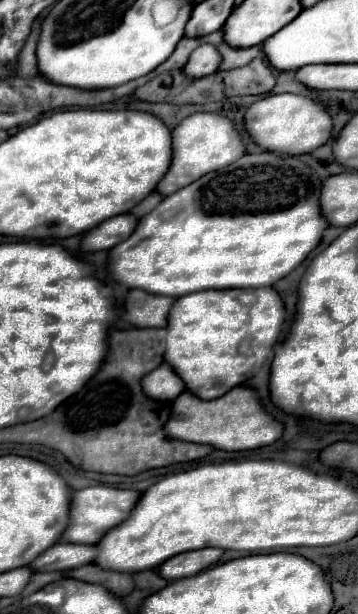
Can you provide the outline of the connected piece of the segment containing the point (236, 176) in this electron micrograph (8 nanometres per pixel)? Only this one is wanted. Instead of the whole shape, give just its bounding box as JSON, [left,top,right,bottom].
[108,152,328,298]

